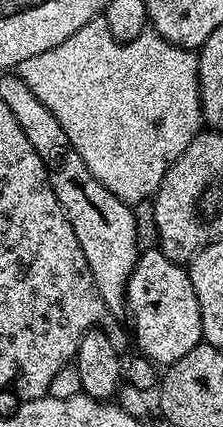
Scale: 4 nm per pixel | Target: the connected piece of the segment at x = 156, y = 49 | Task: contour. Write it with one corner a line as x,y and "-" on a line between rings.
105,17
93,18
80,32
72,32
64,44
56,44
56,48
24,60
16,67
16,73
28,84
36,100
60,120
60,128
68,132
72,148
76,148
80,160
88,164
88,172
92,172
112,196
127,204
153,199
174,161
204,126
197,53
172,45
150,28
136,36
136,40
121,42
108,32

